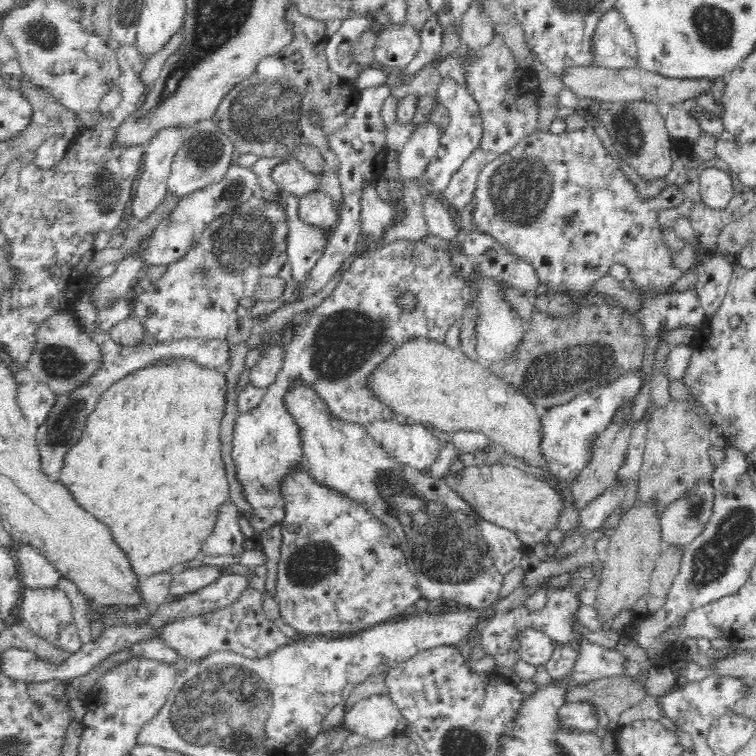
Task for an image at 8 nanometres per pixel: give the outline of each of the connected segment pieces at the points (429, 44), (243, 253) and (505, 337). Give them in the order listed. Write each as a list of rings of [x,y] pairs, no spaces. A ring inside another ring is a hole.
[[[434,12],[419,26],[419,35],[421,38],[421,48],[412,62],[409,62],[405,68],[399,70],[399,77],[404,79],[408,74],[412,75],[419,69],[428,64],[436,54],[441,45],[441,34],[443,33],[440,17]]]
[[[255,200],[250,202],[250,206],[245,205],[234,214],[210,224],[184,258],[167,265],[166,273],[160,279],[150,281],[148,290],[138,295],[136,300],[148,308],[143,323],[151,340],[225,340],[229,330],[234,327],[237,332],[241,324],[241,335],[230,337],[230,344],[233,346],[246,341],[251,335],[253,318],[258,314],[270,314],[294,300],[299,289],[298,281],[291,272],[286,235],[286,214],[273,202]],[[198,265],[209,268],[206,279],[200,279],[194,274],[194,267]],[[262,276],[280,277],[286,281],[285,290],[279,298],[254,298],[256,285]]]
[[[480,277],[478,280],[478,305],[480,305],[480,316],[478,316],[476,326],[476,354],[477,360],[483,364],[491,364],[496,361],[506,359],[511,353],[516,351],[525,332],[524,321],[501,299],[498,288],[504,285]]]

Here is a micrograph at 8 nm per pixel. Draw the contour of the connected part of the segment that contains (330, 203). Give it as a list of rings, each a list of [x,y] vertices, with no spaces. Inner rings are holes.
[[[312,192],[300,198],[299,217],[327,236],[339,222],[338,205],[326,193]]]

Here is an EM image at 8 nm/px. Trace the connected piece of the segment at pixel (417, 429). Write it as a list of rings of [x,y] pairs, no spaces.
[[[374,422],[365,429],[379,448],[416,472],[428,472],[440,458],[442,444],[420,422],[412,426]]]

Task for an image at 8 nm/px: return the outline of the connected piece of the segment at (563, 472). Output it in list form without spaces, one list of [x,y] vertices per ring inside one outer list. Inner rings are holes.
[[[640,372],[626,374],[626,378],[618,378],[610,385],[598,386],[578,394],[574,400],[563,405],[551,407],[543,413],[544,453],[548,457],[546,470],[558,481],[573,481],[588,466],[592,458],[594,440],[598,434],[610,424],[613,410],[621,400],[632,397],[642,386]]]

